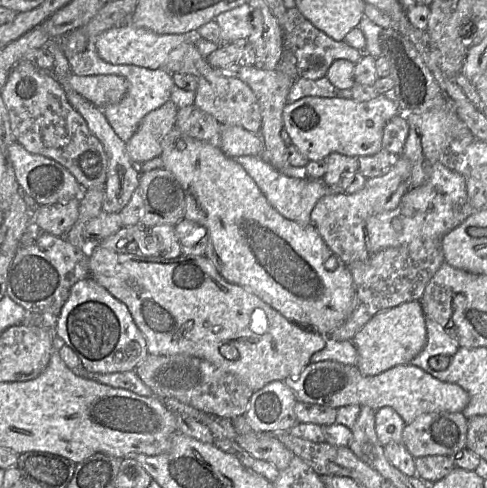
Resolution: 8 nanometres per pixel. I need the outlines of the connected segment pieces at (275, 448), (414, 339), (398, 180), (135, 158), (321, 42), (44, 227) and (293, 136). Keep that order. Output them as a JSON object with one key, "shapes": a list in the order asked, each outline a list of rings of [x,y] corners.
{"shapes":[[[[251,431],[238,434],[236,441],[251,456],[270,462],[279,471],[286,469],[294,456],[275,433]]],[[[411,301],[381,310],[353,337],[357,350],[357,367],[366,376],[380,374],[394,366],[410,364],[427,341],[425,314],[420,301]]],[[[395,157],[390,171],[380,177],[367,179],[362,190],[357,193],[329,193],[323,196],[314,206],[310,219],[311,225],[317,230],[330,250],[347,266],[356,261],[366,261],[370,256],[366,244],[366,224],[370,217],[394,210],[400,204],[402,197],[411,189],[425,184],[429,180],[429,171],[421,163],[412,165],[405,157]]],[[[168,101],[144,117],[136,133],[127,142],[127,151],[134,165],[161,155],[161,141],[175,127],[178,110],[174,103]]],[[[296,7],[287,9],[283,16],[282,28],[285,48],[289,49],[296,58],[299,78],[308,80],[323,78],[327,75],[328,69],[334,61],[345,59],[356,64],[363,56],[363,52],[352,48],[344,40],[333,40],[317,29]]],[[[81,196],[66,203],[40,206],[35,211],[34,223],[41,233],[64,236],[79,217]]],[[[379,95],[367,102],[310,96],[285,105],[282,112],[283,130],[291,144],[309,161],[324,160],[331,153],[356,158],[372,156],[383,149],[385,125],[400,113],[399,104],[391,95]]]]}

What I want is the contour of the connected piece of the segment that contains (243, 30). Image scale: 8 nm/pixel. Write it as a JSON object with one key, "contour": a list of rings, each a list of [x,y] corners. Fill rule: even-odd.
{"contour":[[[248,3],[220,13],[214,20],[220,27],[221,43],[245,43],[252,32]]]}

